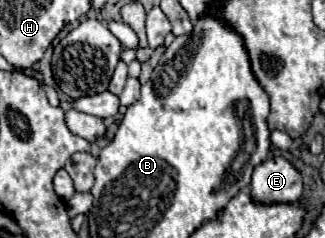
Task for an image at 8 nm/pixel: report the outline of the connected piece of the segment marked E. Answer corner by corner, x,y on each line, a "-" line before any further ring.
282,156
254,168
250,194
258,202
296,202
302,196
302,174

